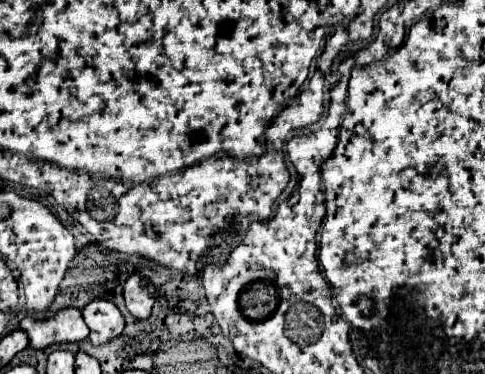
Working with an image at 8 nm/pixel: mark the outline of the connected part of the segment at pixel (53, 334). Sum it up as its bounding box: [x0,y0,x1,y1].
[19,309,89,349]

